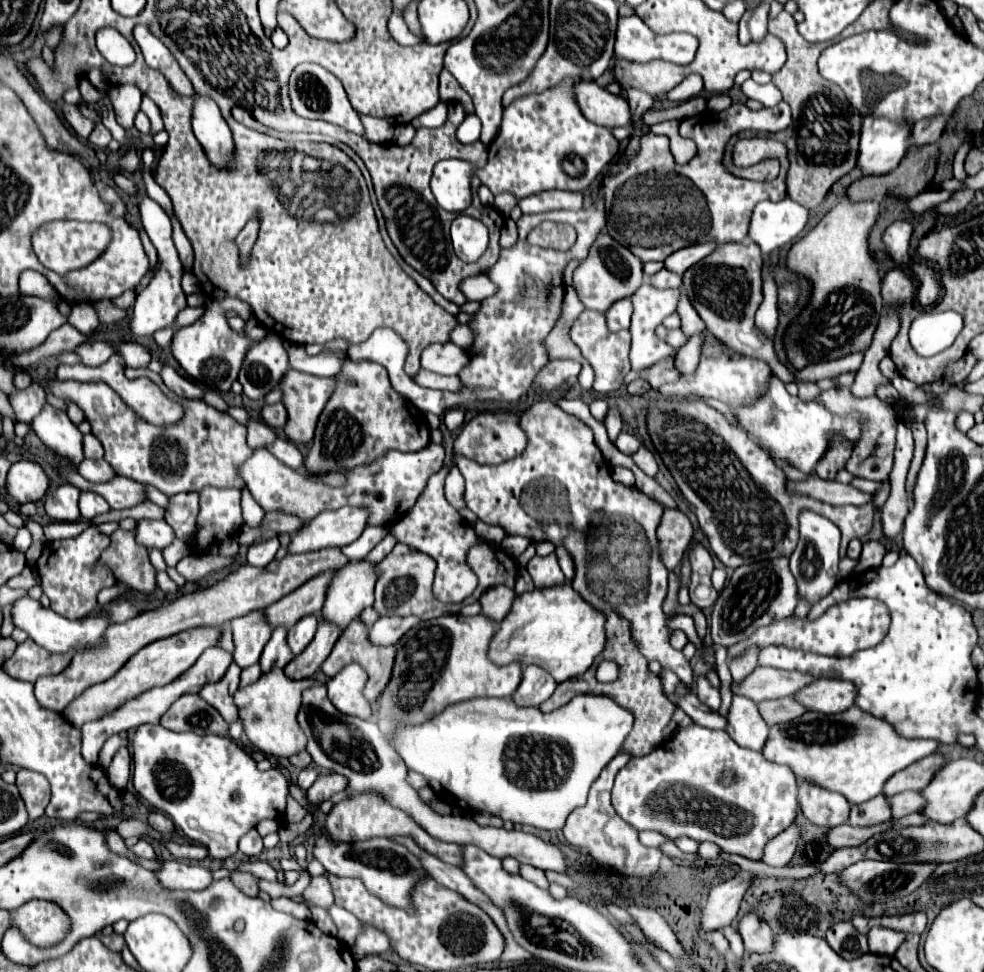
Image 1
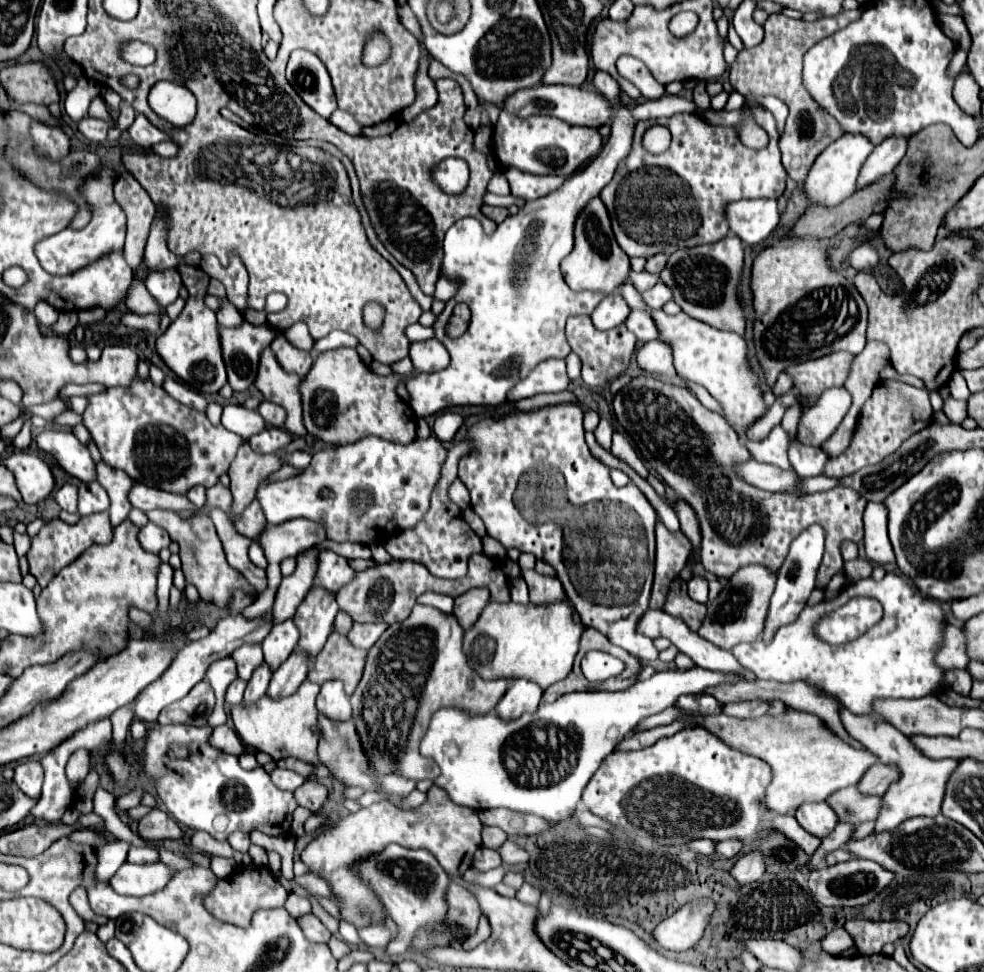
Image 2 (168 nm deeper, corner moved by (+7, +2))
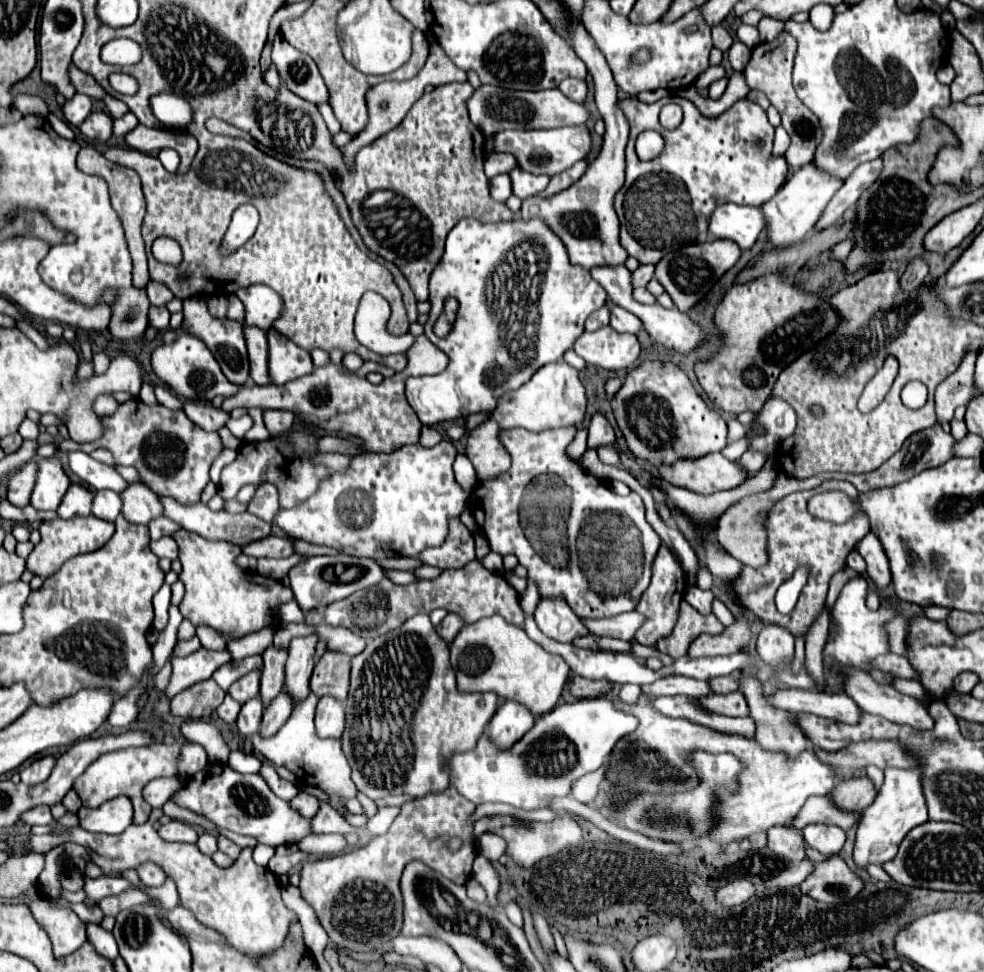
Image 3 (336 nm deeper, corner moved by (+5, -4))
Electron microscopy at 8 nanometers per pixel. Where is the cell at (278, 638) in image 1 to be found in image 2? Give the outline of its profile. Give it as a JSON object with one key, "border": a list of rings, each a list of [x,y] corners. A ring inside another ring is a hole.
{"border":[[[263,662],[261,666],[255,668],[249,684],[247,684],[247,690],[245,690],[245,698],[243,702],[245,704],[251,704],[251,702],[257,702],[257,698],[265,696],[267,692],[267,686],[269,686],[269,680],[271,680],[271,668],[267,662]]]}

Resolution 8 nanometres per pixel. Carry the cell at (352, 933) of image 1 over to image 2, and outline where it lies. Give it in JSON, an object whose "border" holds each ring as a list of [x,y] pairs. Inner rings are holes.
{"border":[[[365,926],[365,928],[359,928],[357,932],[359,932],[359,938],[367,946],[381,946],[381,948],[385,948],[391,942],[389,932],[385,932],[385,928],[381,928],[381,926]]]}

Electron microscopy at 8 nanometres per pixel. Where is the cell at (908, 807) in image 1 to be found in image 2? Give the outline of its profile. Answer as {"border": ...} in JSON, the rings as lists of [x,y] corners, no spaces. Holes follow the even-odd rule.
{"border":[[[853,786],[853,788],[843,788],[841,792],[835,792],[829,798],[829,804],[833,806],[841,822],[861,824],[865,820],[877,820],[883,806],[883,798],[861,794]]]}

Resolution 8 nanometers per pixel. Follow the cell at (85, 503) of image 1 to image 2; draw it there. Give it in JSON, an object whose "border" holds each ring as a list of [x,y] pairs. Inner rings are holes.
{"border":[[[97,482],[79,484],[79,514],[89,516],[95,512],[107,512],[111,506],[107,492]]]}

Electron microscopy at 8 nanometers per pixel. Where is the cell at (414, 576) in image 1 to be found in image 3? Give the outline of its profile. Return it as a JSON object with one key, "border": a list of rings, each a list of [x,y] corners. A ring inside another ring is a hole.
{"border":[[[479,560],[469,562],[459,570],[445,570],[435,580],[419,580],[409,586],[397,586],[391,580],[383,580],[371,588],[359,590],[349,598],[333,602],[325,608],[325,622],[331,626],[343,626],[363,638],[377,638],[387,634],[393,628],[399,628],[415,614],[429,614],[435,608],[445,608],[461,616],[465,624],[473,624],[485,616],[499,614],[509,624],[523,626],[525,614],[519,606],[519,594],[515,588],[501,576],[483,568]]]}

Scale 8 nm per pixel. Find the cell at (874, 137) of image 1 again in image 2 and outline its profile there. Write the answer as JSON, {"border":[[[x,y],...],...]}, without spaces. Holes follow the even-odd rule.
{"border":[[[845,134],[841,136],[837,142],[833,142],[813,164],[807,180],[805,180],[805,194],[809,196],[811,202],[815,204],[839,204],[841,200],[849,198],[855,190],[857,190],[857,178],[859,172],[865,164],[865,160],[869,158],[869,154],[873,152],[875,144],[861,134]]]}

